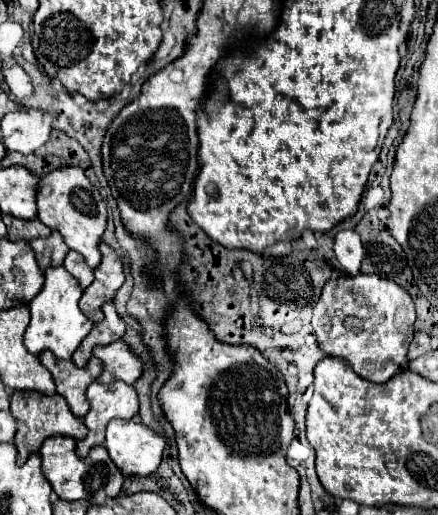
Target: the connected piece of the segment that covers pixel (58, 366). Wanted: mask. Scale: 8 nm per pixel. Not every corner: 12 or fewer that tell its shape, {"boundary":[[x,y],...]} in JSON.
{"boundary":[[52,351],[38,357],[52,373],[70,411],[84,417],[90,407],[86,389],[102,373],[102,363],[86,367],[62,361]]}

